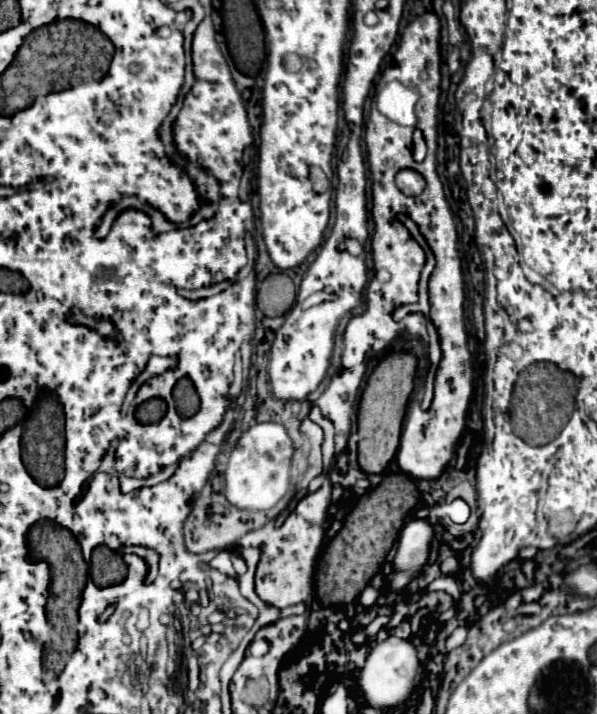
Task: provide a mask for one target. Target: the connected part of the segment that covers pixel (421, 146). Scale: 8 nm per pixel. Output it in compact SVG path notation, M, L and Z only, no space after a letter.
M416 128L413 134L413 157L417 162L422 162L427 153L427 146L421 131Z

